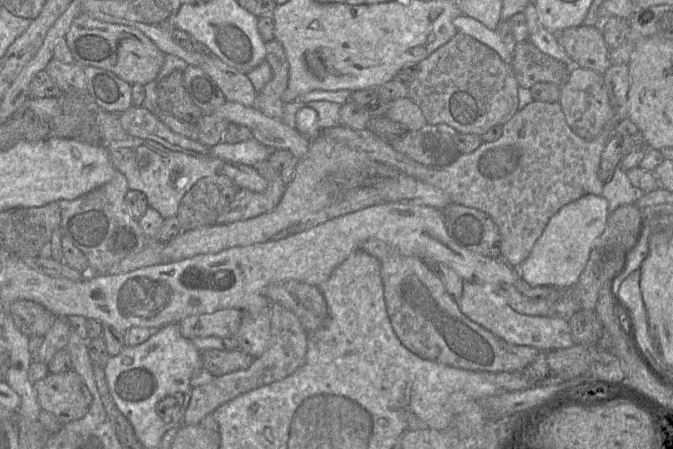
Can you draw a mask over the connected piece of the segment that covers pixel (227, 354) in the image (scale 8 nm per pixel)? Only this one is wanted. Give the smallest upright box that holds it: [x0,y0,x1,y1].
[201,349,254,377]

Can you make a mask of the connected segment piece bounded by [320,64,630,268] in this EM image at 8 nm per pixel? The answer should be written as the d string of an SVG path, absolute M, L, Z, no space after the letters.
M628 64L612 65L603 74L603 79L614 115L602 131L589 141L571 130L559 101L531 102L502 125L500 138L482 143L472 153L460 154L451 164L441 167L425 166L414 161L367 129L335 126L323 130L320 136L344 143L406 176L440 189L449 197L451 204L486 213L499 229L501 259L518 268L529 256L549 220L563 206L589 194L602 195L605 183L599 178L601 155L614 134L616 124L628 117Z

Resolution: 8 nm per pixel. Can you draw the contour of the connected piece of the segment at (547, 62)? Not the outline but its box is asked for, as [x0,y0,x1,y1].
[511,41,571,89]

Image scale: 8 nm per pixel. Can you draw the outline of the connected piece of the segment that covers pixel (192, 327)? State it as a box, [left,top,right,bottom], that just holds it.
[179,309,242,340]

